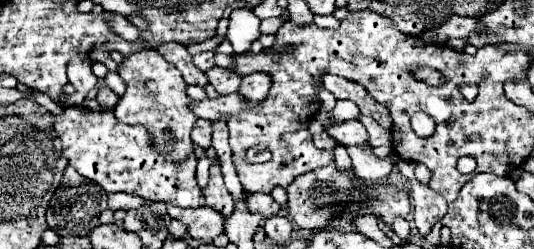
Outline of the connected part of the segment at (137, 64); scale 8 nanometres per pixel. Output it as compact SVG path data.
M148 48L126 56L118 66L118 74L126 84L126 92L114 108L116 118L126 124L142 124L154 136L154 146L166 158L182 160L190 156L194 152L190 132L196 116L188 108L190 98L184 94L186 82L180 70L174 64L166 62L164 56L160 56L156 50Z

